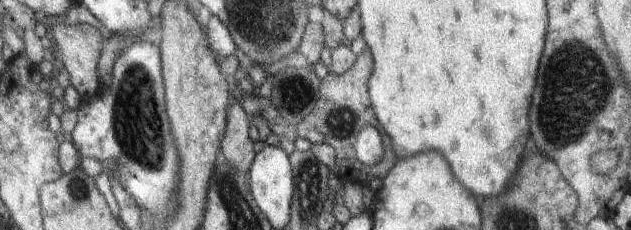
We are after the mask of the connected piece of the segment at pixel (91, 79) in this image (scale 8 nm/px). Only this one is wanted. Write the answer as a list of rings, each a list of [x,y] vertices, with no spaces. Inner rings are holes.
[[[62,17],[51,27],[50,38],[57,46],[62,65],[69,72],[71,86],[77,90],[82,99],[93,95],[97,90],[97,62],[101,49],[104,47],[103,37],[93,25],[87,23],[69,24]]]

